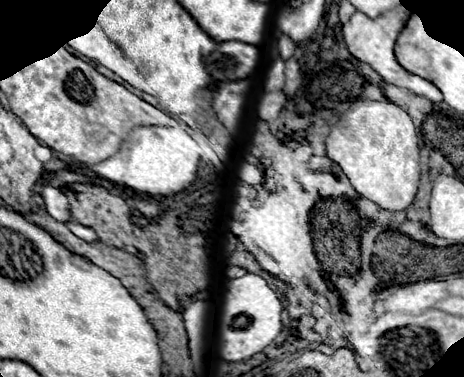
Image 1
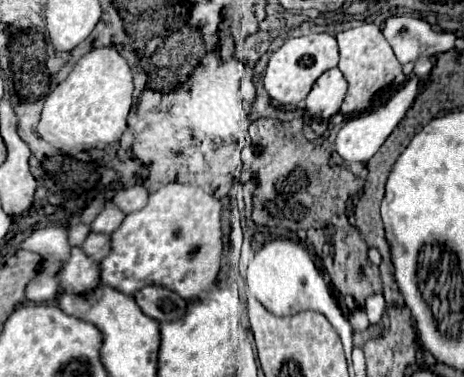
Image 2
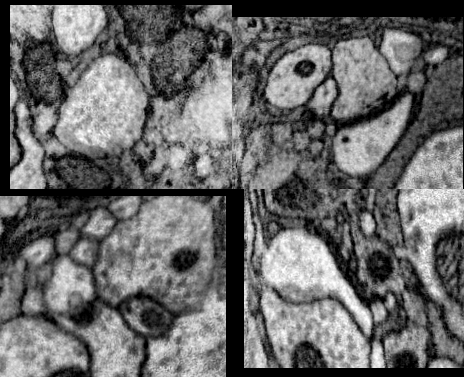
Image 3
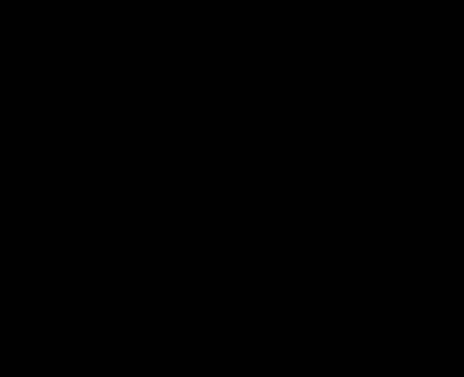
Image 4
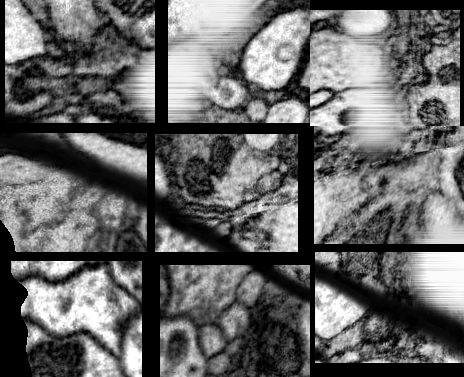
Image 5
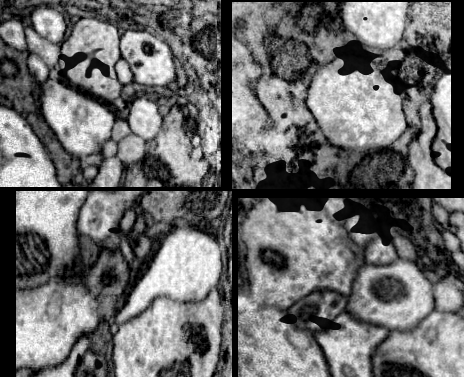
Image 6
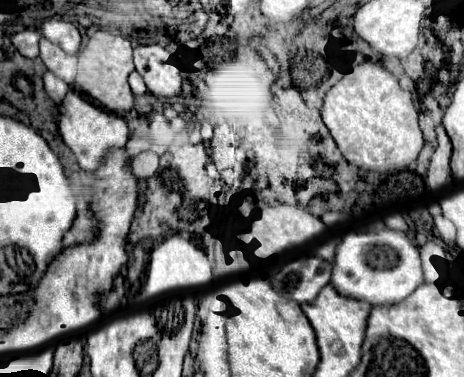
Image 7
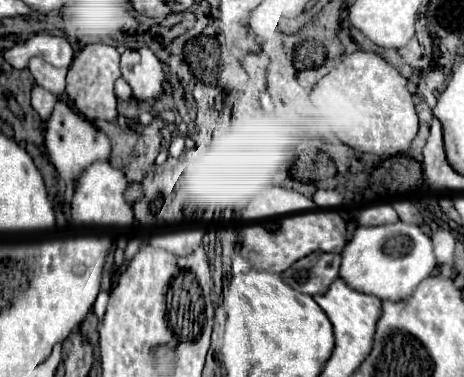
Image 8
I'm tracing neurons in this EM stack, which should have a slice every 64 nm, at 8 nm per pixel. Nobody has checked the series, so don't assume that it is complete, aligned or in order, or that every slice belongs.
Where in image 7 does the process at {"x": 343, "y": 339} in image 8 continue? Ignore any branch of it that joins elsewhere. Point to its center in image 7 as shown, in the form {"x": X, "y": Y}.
{"x": 340, "y": 324}

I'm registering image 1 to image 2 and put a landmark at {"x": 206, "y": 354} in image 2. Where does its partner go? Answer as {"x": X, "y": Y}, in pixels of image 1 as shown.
{"x": 158, "y": 50}

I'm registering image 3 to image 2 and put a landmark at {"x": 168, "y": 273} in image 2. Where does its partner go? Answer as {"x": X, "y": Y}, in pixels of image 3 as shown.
{"x": 156, "y": 283}

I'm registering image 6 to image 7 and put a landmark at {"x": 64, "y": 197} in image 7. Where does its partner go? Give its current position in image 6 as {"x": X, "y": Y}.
{"x": 46, "y": 176}

